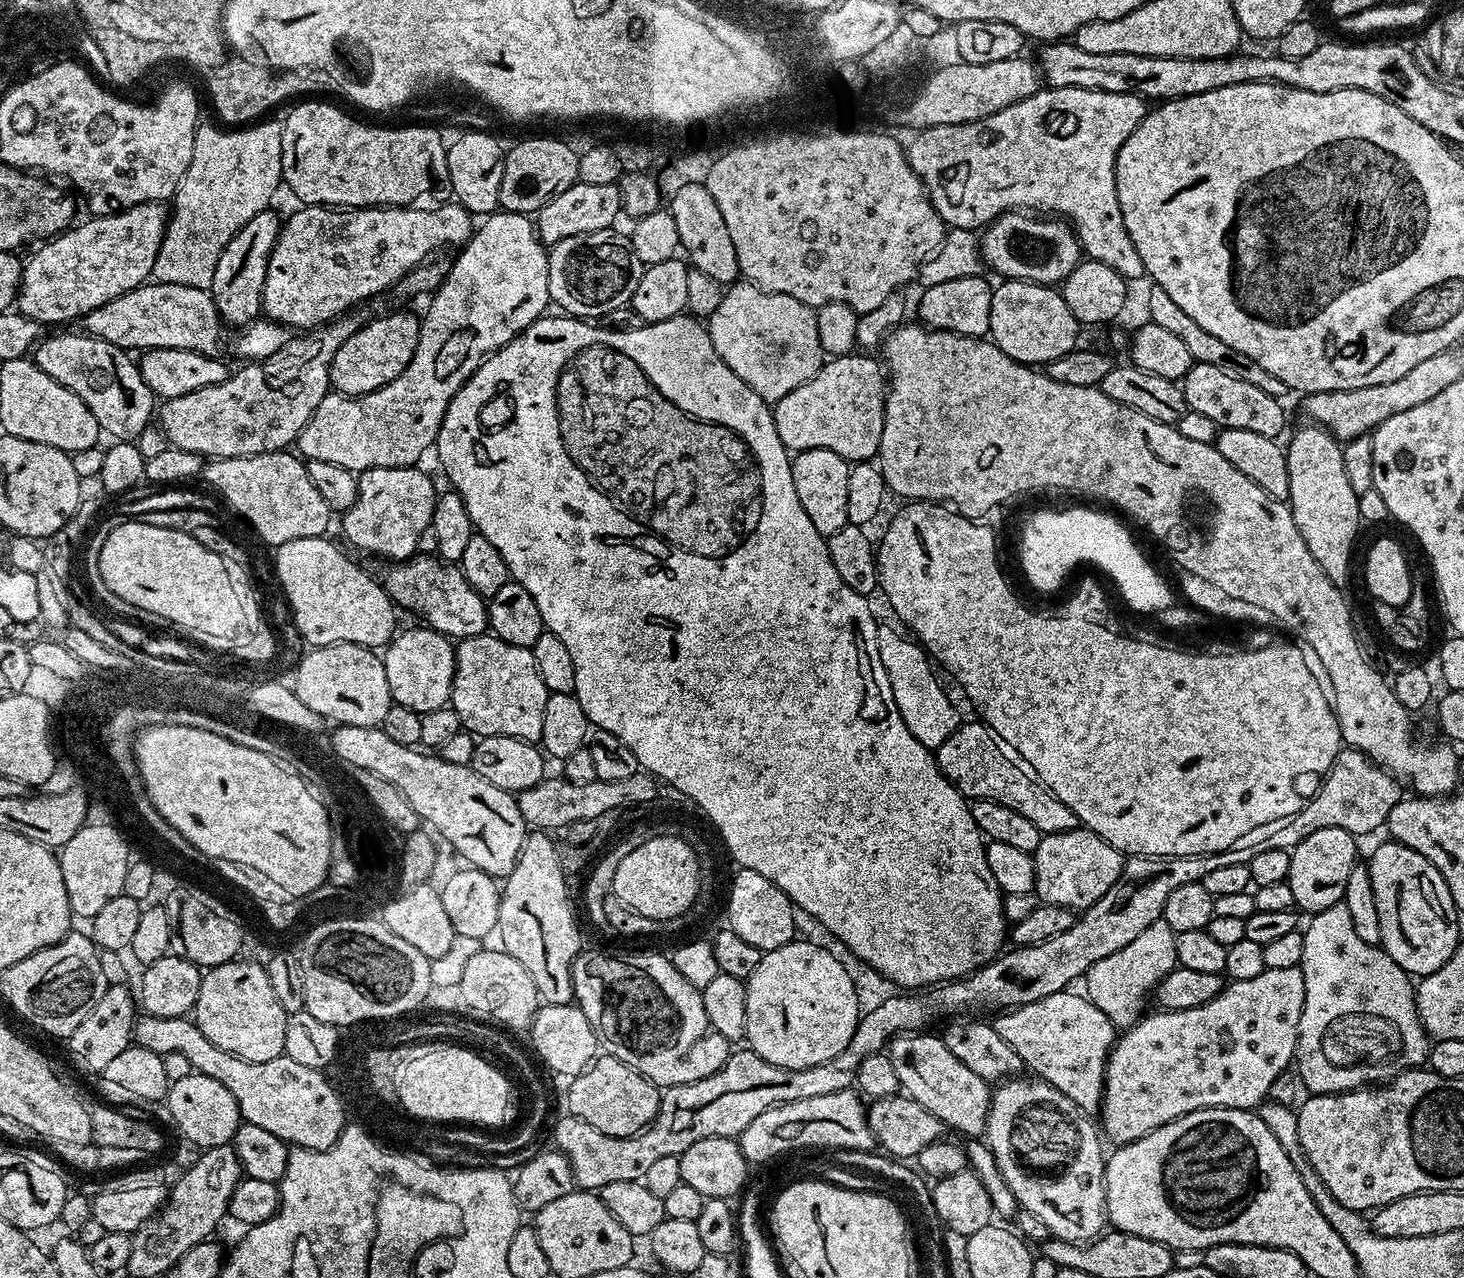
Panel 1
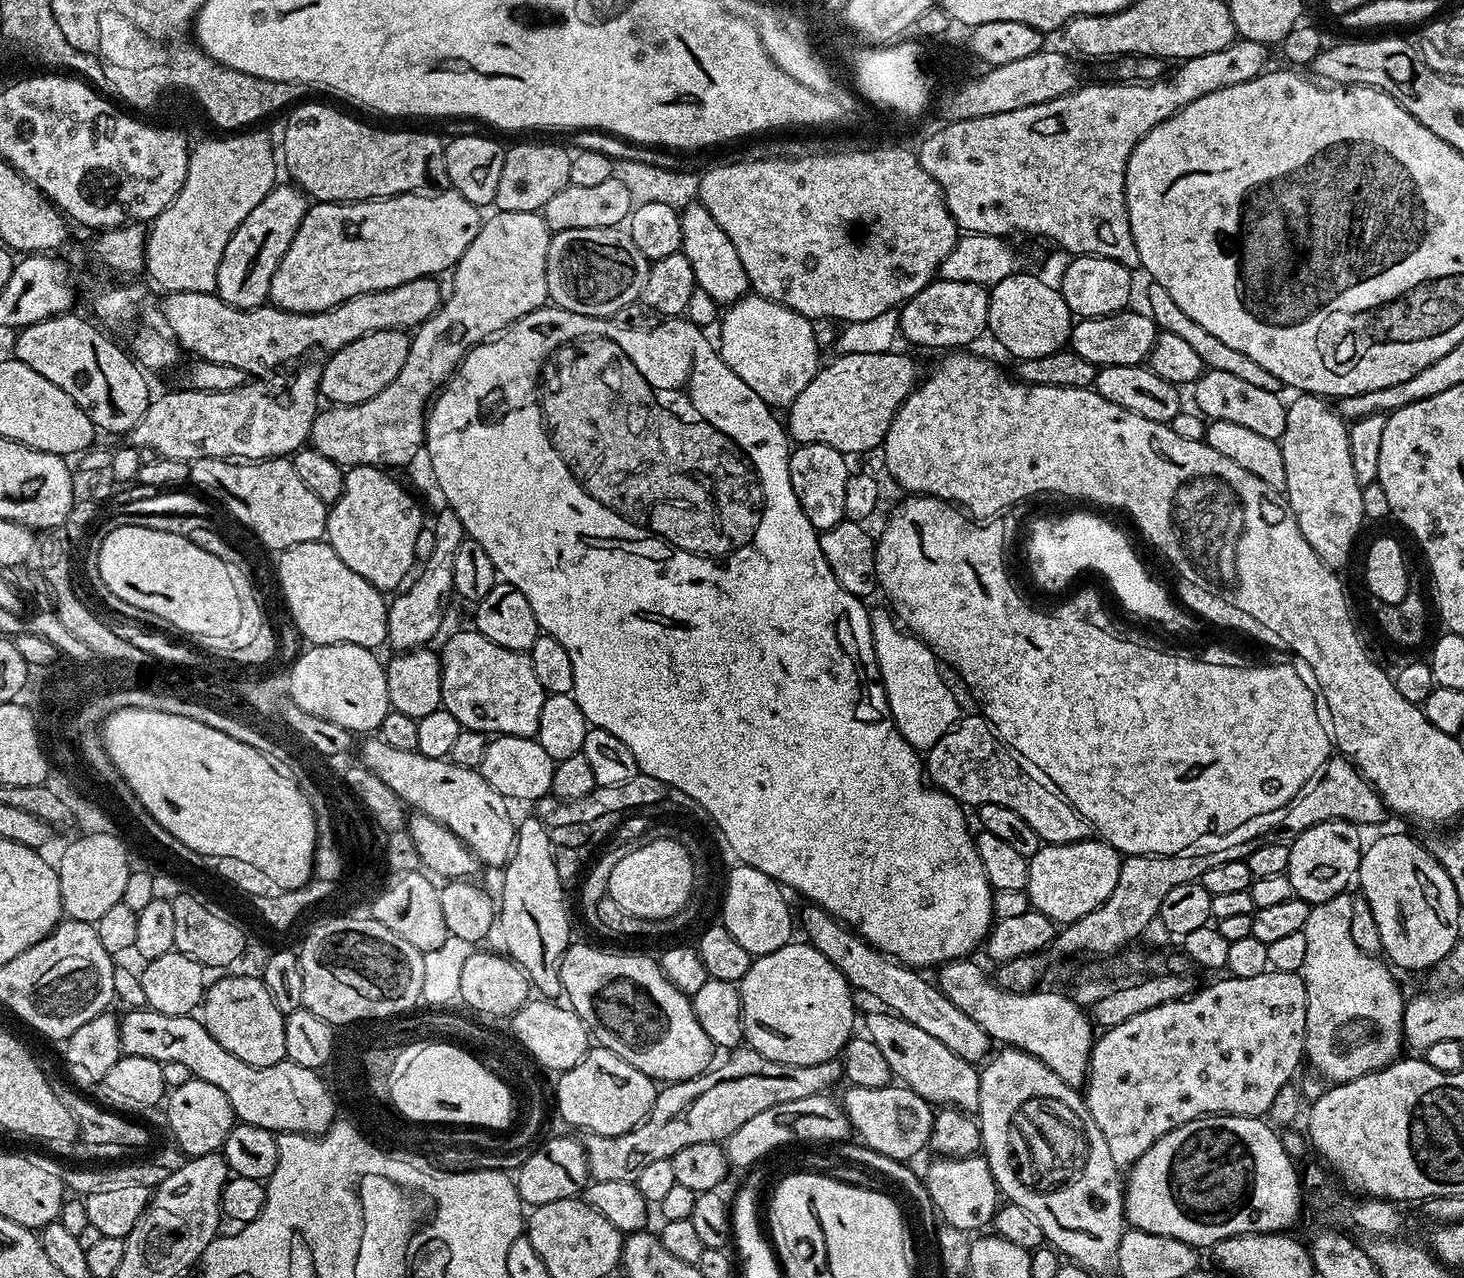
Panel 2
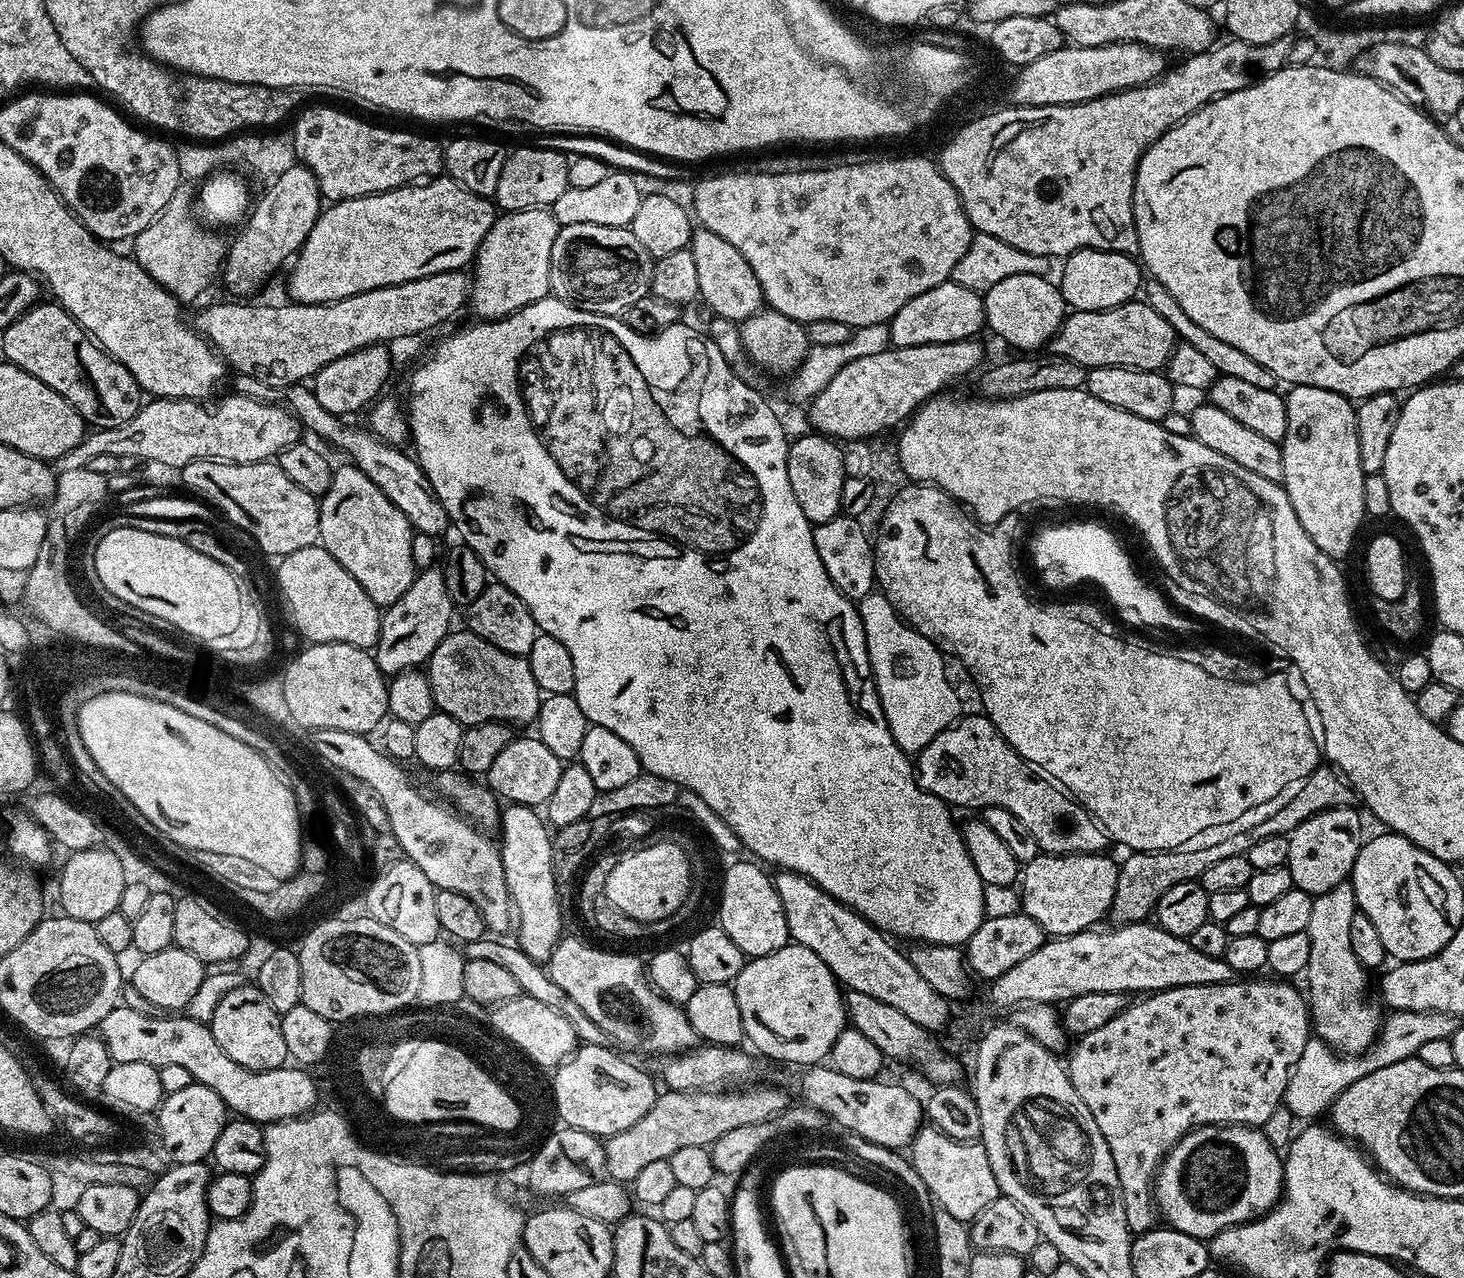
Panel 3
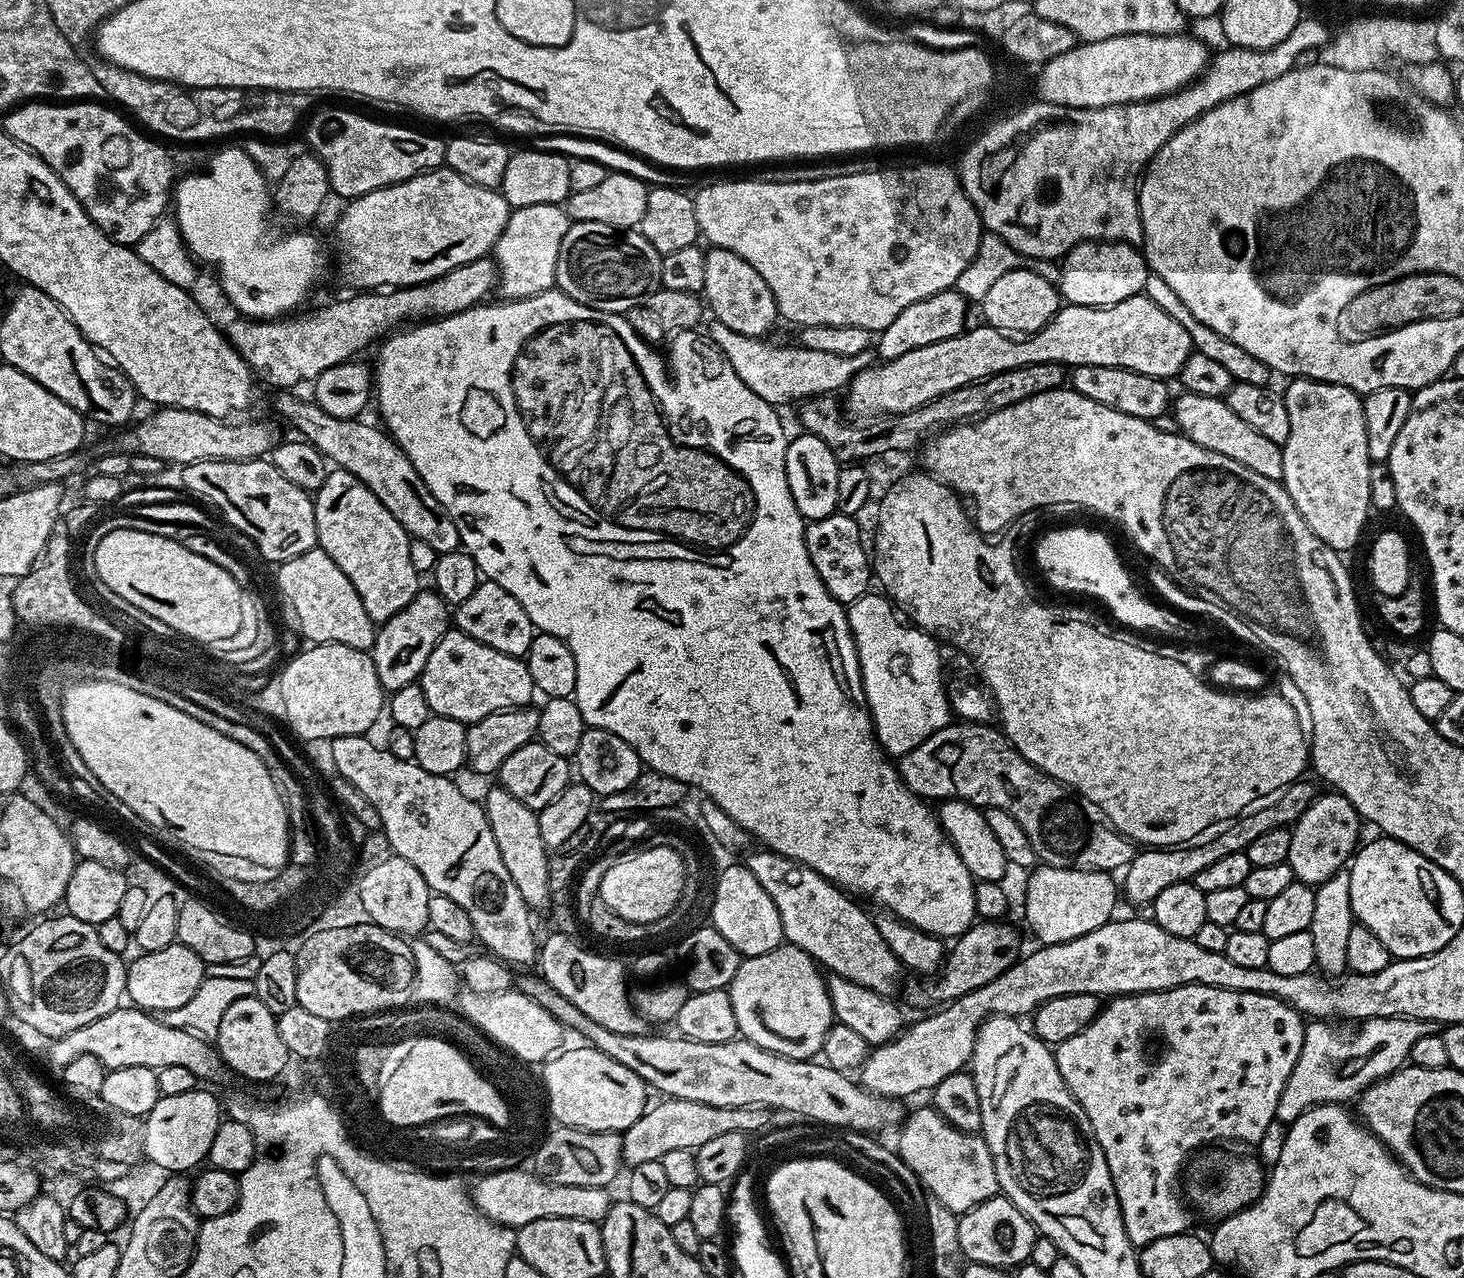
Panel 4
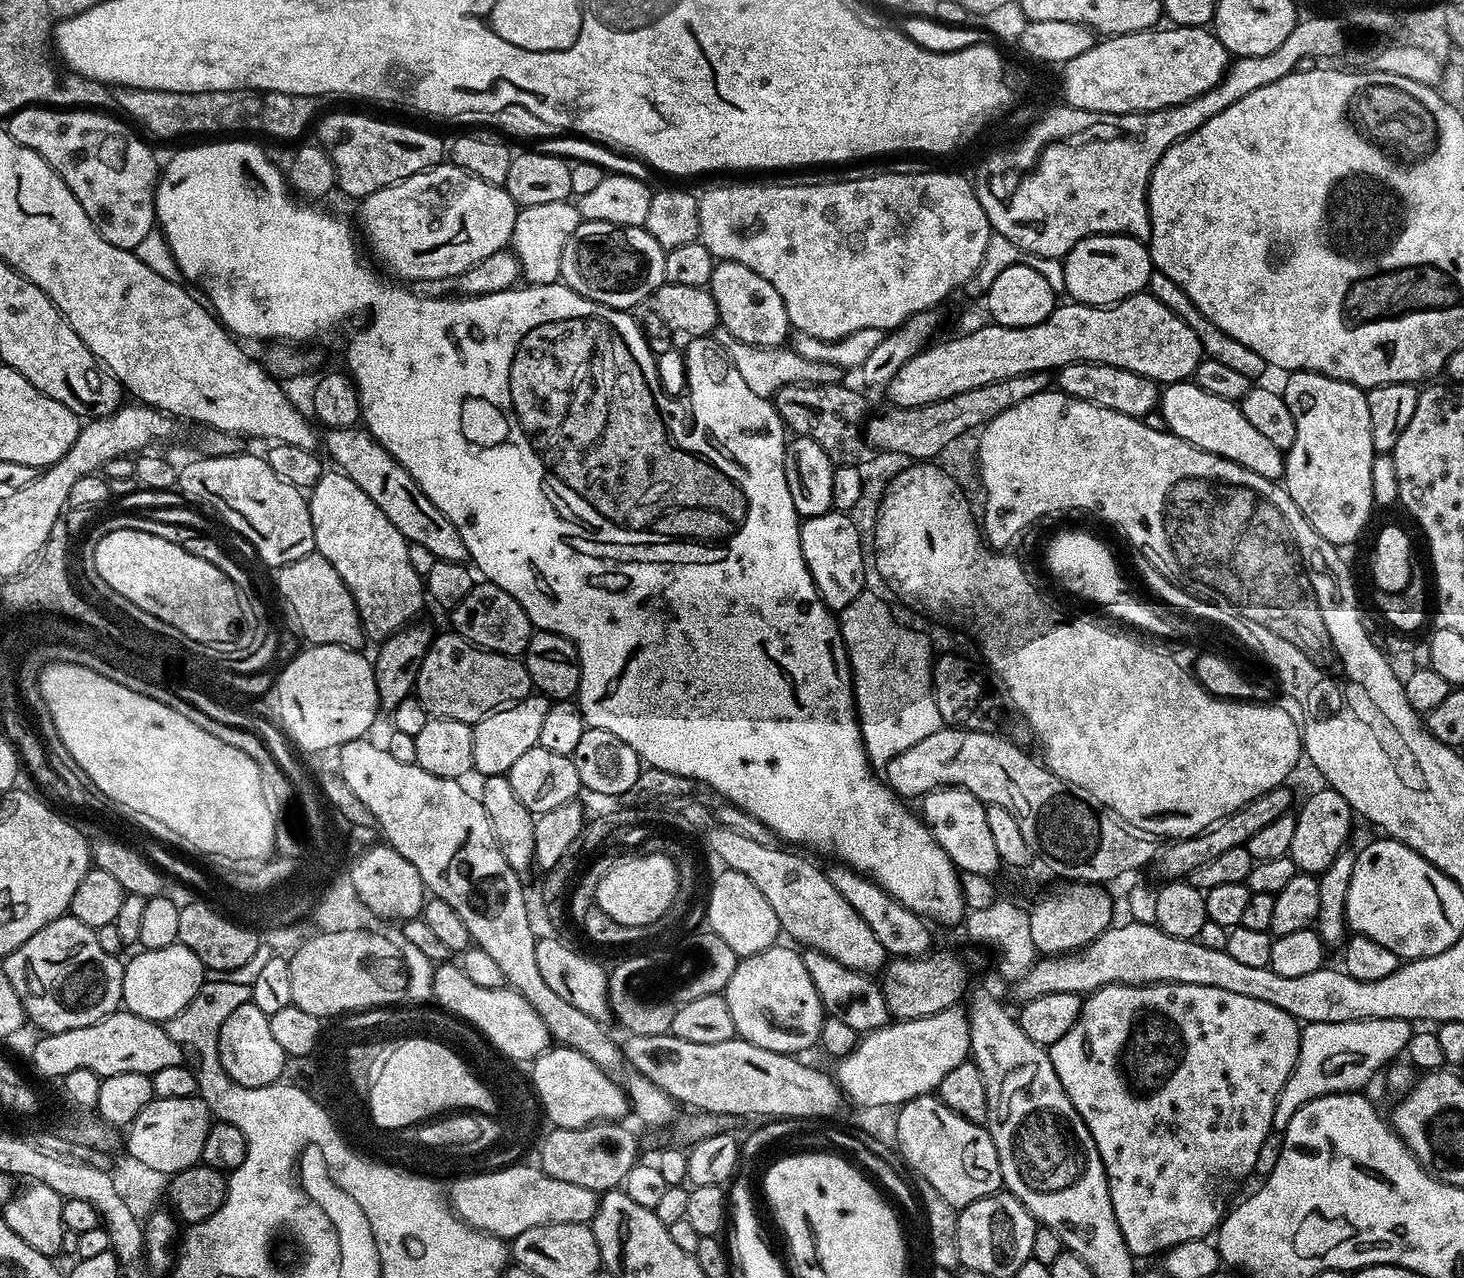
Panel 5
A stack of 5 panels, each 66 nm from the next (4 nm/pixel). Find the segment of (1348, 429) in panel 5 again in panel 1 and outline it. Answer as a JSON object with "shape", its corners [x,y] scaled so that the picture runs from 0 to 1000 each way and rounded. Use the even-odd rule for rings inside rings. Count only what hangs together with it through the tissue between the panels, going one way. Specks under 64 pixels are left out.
{"shape":[[[901,333],[888,335],[883,341],[883,345],[878,347],[880,367],[881,368],[881,387],[879,394],[883,399],[883,405],[887,412],[887,418],[892,424],[895,433],[898,433],[898,440],[903,443],[904,448],[914,459],[918,459],[921,454],[921,444],[923,441],[923,428],[926,426],[926,415],[930,413],[928,388],[919,375],[919,362],[917,362],[918,354],[916,345],[909,338]]]}

